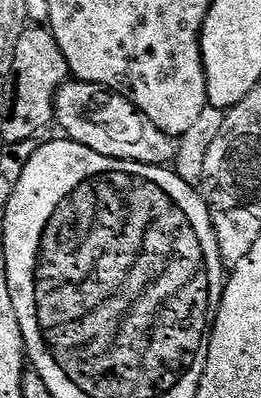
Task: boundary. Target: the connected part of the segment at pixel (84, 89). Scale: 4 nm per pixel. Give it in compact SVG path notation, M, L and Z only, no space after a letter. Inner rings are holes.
M84 80L62 84L55 95L54 123L63 127L66 139L109 158L160 166L170 165L175 159L176 141L157 130L134 102L100 84L87 84Z

